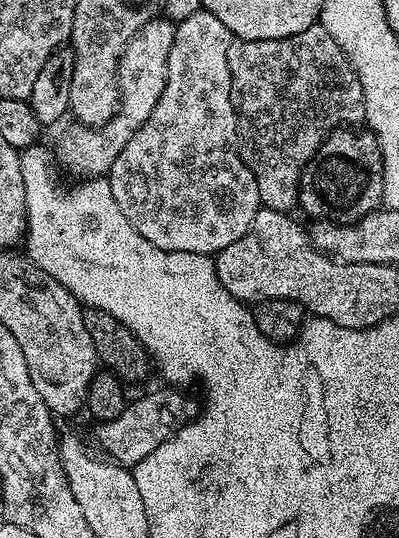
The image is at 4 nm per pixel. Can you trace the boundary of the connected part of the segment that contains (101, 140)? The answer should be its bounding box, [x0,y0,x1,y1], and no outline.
[55,17,175,181]

